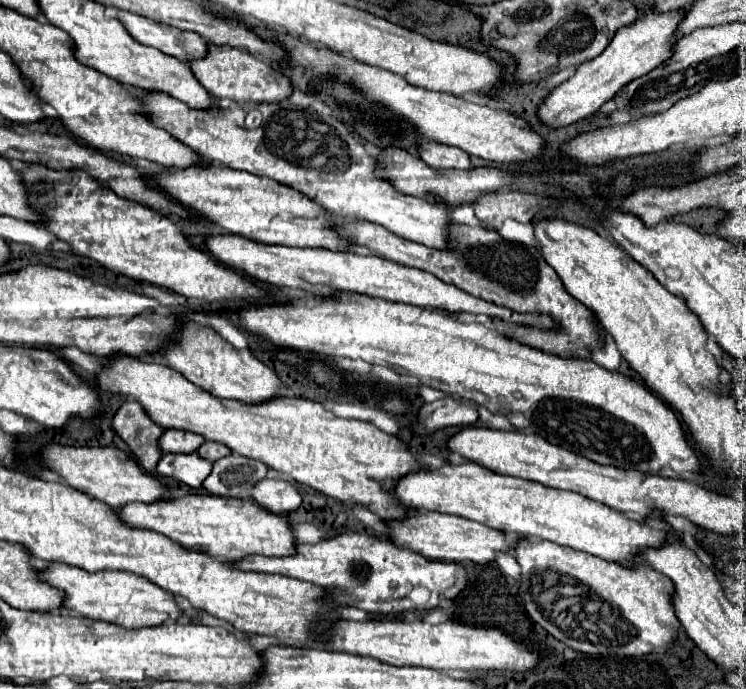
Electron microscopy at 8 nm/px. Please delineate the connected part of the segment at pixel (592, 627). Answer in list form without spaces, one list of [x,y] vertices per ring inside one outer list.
[[[522,538],[512,554],[522,568],[518,596],[528,616],[566,646],[584,654],[642,656],[676,638],[680,622],[670,602],[674,586],[650,564],[628,572],[598,556],[530,538]]]

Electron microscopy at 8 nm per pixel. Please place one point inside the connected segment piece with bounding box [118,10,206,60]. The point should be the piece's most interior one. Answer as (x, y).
(183, 45)

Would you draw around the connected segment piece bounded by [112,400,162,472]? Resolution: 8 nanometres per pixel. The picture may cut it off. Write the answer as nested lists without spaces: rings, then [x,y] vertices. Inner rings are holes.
[[[126,400],[114,414],[112,426],[116,434],[130,446],[140,466],[146,472],[154,472],[156,462],[162,456],[158,448],[158,438],[162,434],[162,428],[146,416],[142,406],[136,400]]]

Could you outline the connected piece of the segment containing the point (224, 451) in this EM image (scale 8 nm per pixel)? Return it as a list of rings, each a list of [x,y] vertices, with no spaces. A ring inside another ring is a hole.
[[[204,442],[204,444],[196,450],[196,454],[198,454],[200,458],[204,458],[204,460],[214,462],[214,460],[218,460],[218,458],[228,456],[230,450],[228,450],[224,444],[220,444],[220,442]]]

